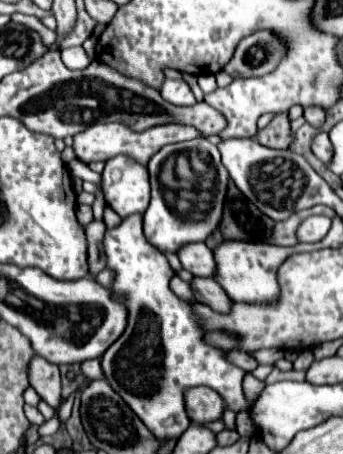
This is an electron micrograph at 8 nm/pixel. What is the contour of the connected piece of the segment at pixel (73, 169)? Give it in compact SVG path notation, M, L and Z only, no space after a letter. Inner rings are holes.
M74 159L68 163L68 170L73 178L88 180L94 183L101 181L101 174L92 171L87 164L78 159Z

